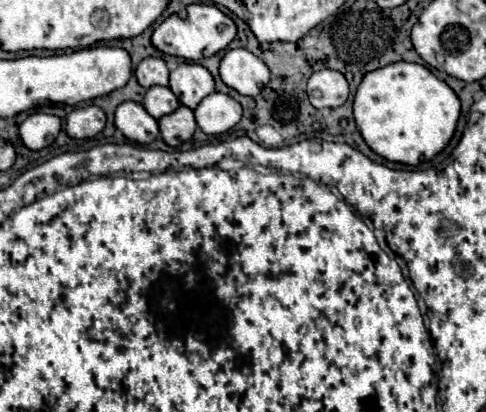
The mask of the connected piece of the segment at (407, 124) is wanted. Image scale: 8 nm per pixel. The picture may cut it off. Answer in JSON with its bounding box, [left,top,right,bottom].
[354,63,460,165]

